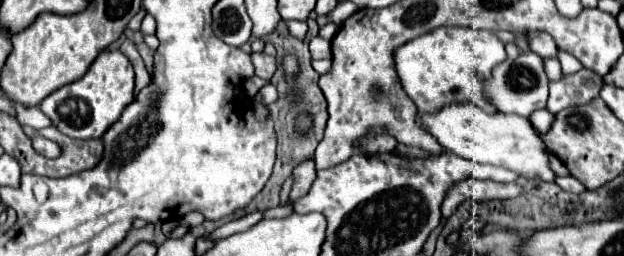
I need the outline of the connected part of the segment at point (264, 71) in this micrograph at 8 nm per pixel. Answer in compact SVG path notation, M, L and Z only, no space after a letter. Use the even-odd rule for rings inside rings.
M252 52L252 62L256 68L256 76L260 76L264 80L269 81L277 69L276 57L264 52Z

